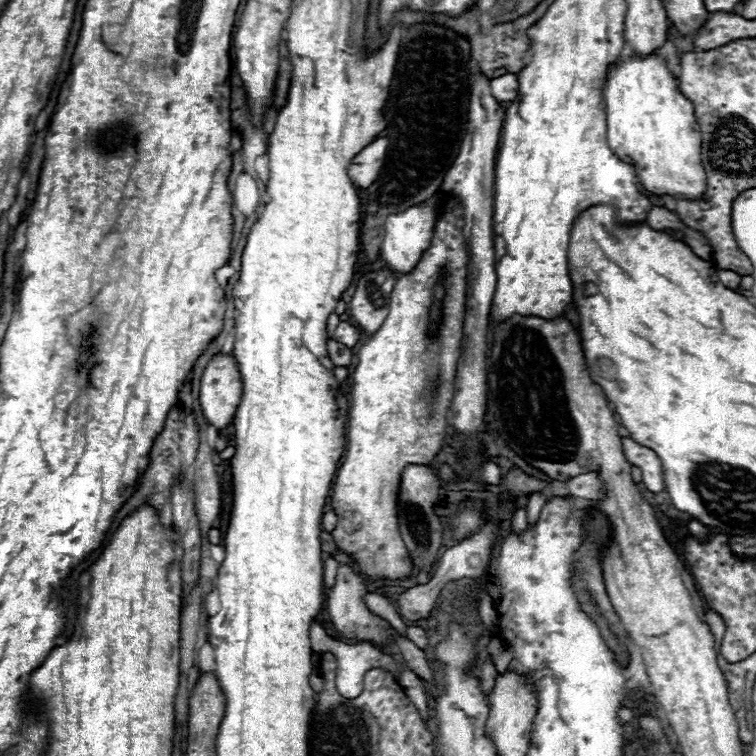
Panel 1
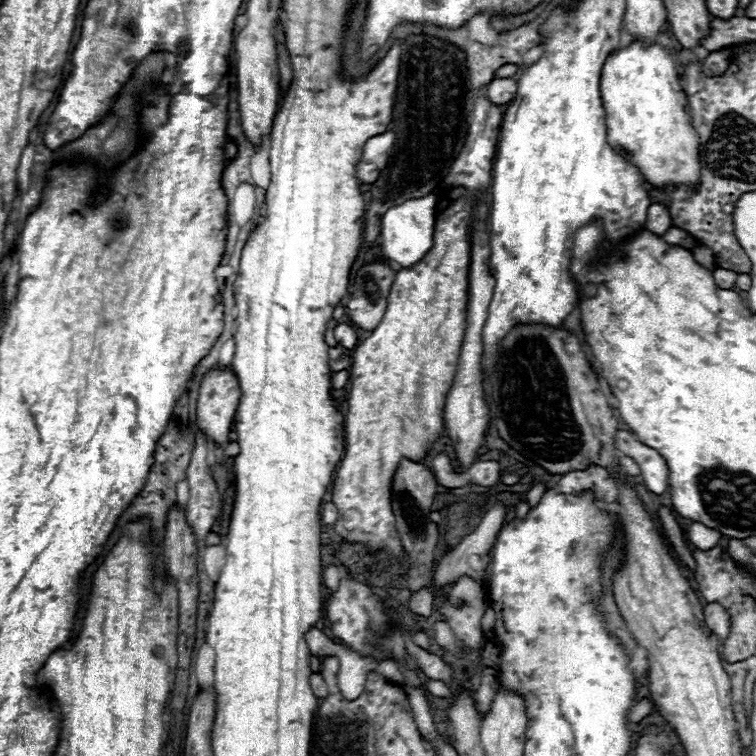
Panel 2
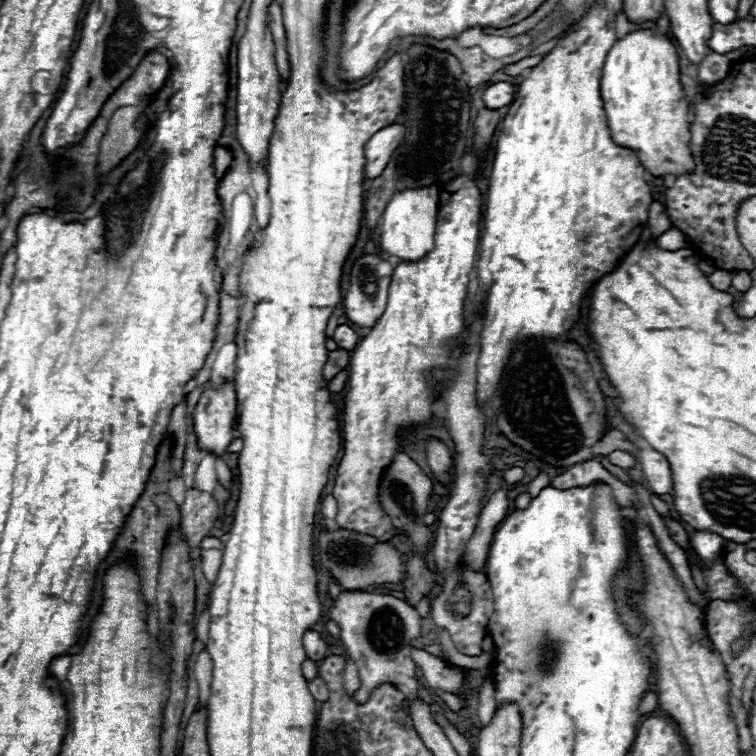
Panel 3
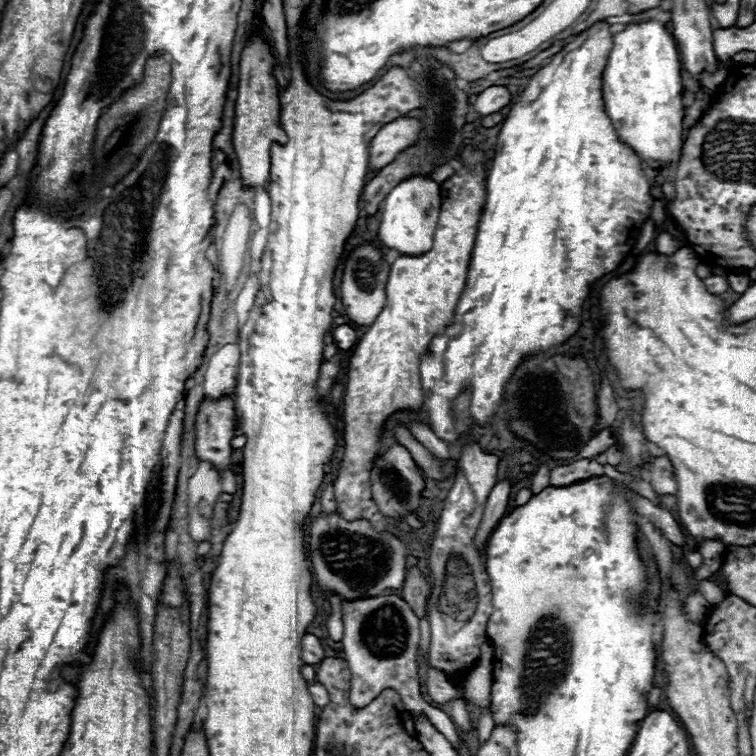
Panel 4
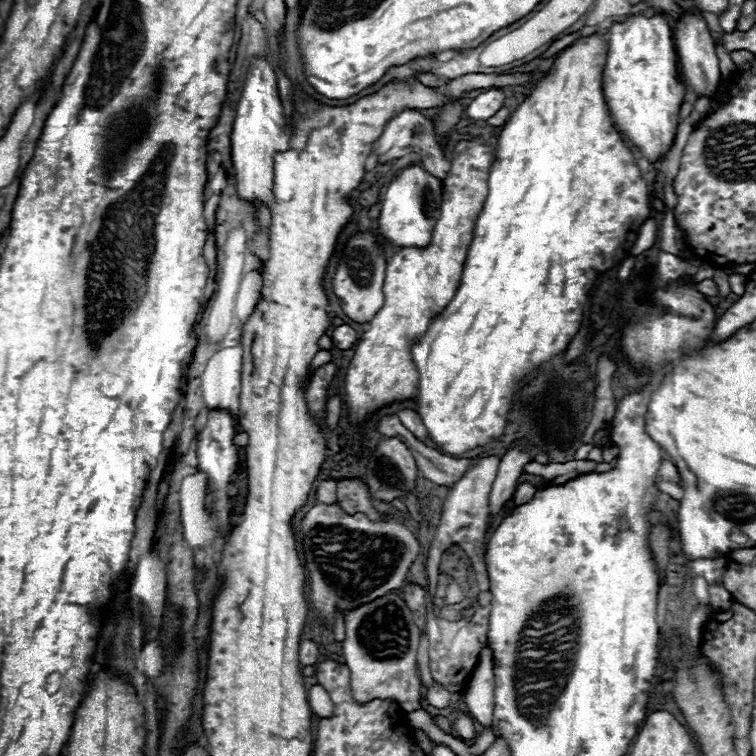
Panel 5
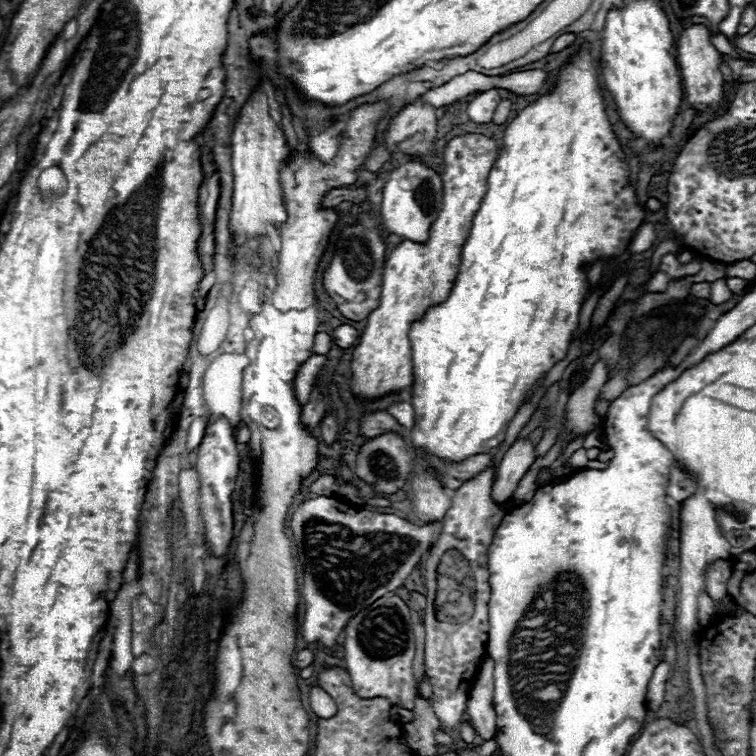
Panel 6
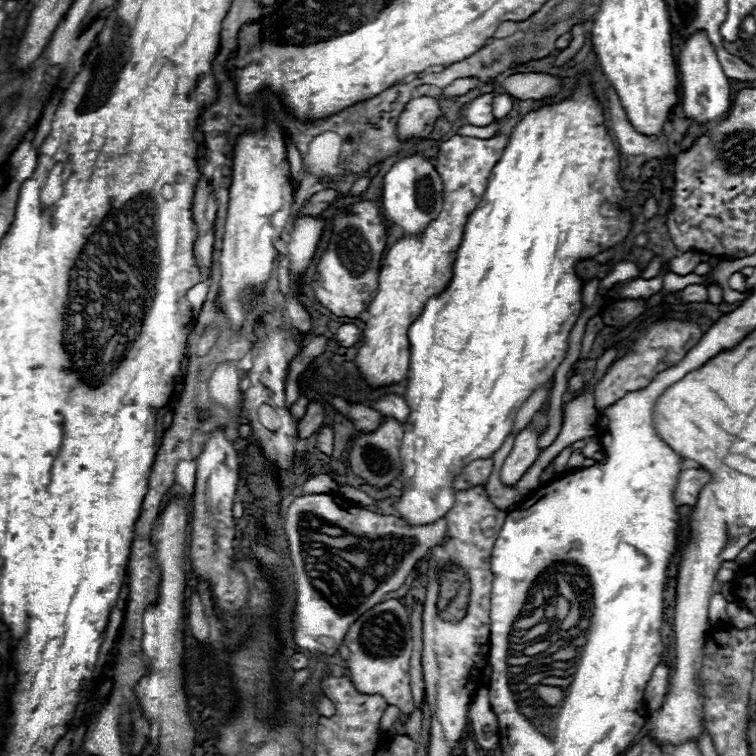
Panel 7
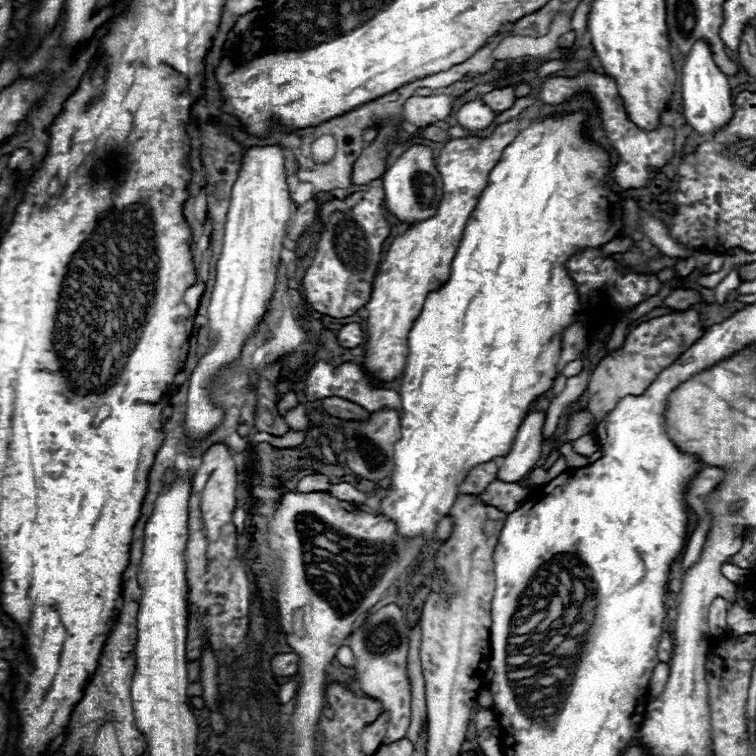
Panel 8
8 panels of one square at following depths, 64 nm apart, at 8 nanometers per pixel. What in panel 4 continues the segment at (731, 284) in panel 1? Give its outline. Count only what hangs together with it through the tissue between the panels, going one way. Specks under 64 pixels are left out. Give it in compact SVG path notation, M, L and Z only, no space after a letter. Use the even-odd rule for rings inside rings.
M710 276L710 278L704 280L704 286L706 286L706 290L710 294L716 294L718 296L718 294L722 294L722 292L728 290L728 280L722 278L722 276Z

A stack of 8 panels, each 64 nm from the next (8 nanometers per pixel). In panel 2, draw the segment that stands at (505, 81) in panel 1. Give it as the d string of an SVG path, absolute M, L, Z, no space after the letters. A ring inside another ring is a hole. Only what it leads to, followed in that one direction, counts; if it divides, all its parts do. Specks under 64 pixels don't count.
M496 78L488 84L488 100L496 106L512 102L516 96L516 82L510 78Z

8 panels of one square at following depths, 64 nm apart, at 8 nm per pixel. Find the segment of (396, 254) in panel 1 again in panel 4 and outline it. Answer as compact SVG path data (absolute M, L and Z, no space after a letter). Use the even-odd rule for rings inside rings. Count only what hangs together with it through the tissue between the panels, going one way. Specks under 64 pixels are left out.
M410 176L396 184L382 202L382 212L379 214L378 238L384 246L396 248L400 254L418 256L432 248L432 236L440 214L440 184L426 176Z

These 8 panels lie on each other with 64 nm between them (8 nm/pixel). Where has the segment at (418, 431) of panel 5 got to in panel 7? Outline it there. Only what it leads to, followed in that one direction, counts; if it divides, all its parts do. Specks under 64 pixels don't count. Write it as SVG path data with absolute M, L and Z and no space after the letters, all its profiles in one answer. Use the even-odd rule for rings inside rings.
M386 394L386 396L378 398L376 402L378 402L376 406L372 406L372 402L370 402L370 408L378 410L378 412L382 412L382 414L386 414L386 416L394 416L394 418L398 418L400 422L406 422L406 418L408 418L408 408L406 408L406 402L404 402L402 396Z

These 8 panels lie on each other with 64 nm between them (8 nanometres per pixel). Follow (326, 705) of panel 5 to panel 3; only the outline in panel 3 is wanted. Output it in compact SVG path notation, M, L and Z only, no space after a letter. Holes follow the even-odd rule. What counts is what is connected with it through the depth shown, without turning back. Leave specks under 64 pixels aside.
M314 678L312 682L308 682L308 688L310 688L310 694L314 696L316 702L326 702L328 700L328 688L326 688L322 678Z

